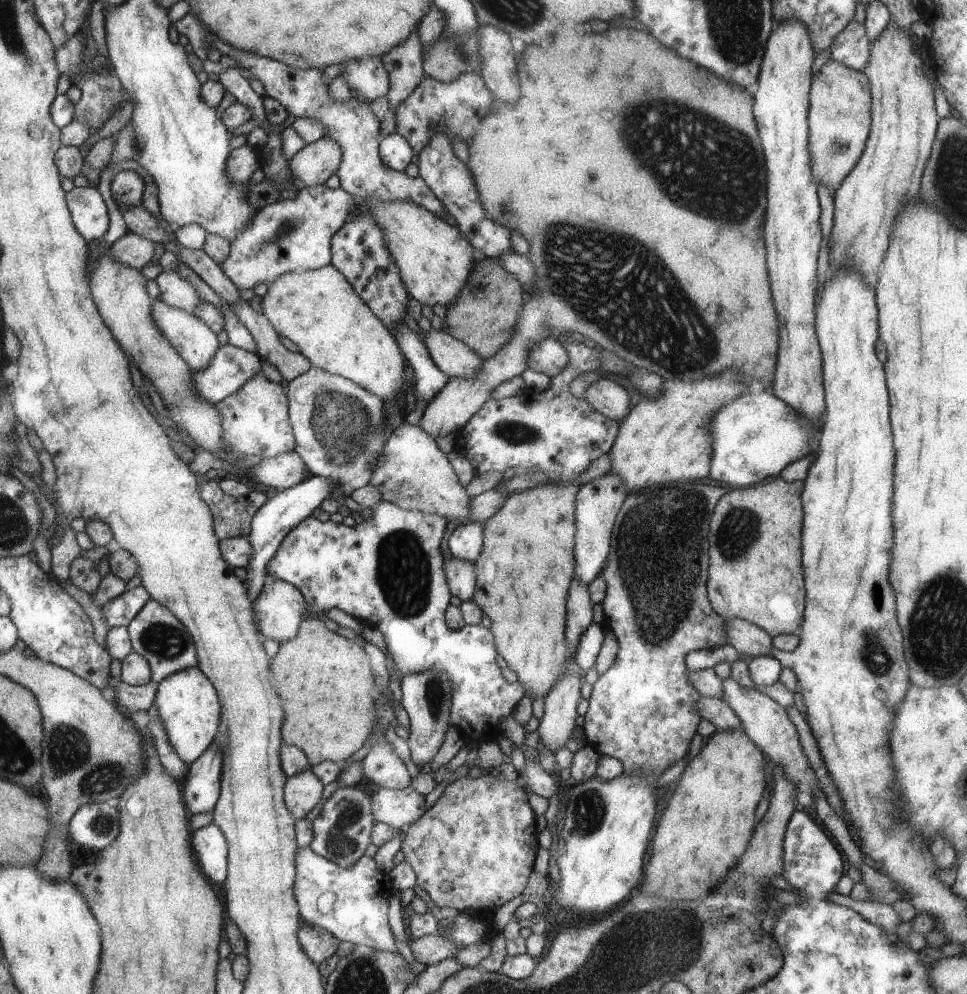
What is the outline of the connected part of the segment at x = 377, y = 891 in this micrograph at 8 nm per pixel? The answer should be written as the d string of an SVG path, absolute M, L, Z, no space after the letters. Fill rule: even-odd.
M308 847L299 850L296 866L295 898L306 923L325 928L340 942L398 953L394 934L388 925L388 905L393 886L389 874L380 870L372 857L364 855L353 867L342 868Z

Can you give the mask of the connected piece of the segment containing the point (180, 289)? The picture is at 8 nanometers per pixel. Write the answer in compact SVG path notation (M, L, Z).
M162 271L155 281L160 289L158 298L172 308L188 311L198 317L198 310L204 300L198 296L196 288L186 278L180 276L178 271L170 273Z

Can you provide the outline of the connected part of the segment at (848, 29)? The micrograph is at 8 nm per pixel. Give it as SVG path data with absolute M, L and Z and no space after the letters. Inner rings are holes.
M852 19L832 41L829 52L832 59L854 70L862 70L871 56L871 39L865 22Z

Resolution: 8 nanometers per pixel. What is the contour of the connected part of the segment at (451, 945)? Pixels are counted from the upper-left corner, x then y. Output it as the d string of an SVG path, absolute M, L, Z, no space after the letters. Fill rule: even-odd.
M441 934L413 939L409 945L416 960L426 966L451 959L461 949L450 937L446 938Z

